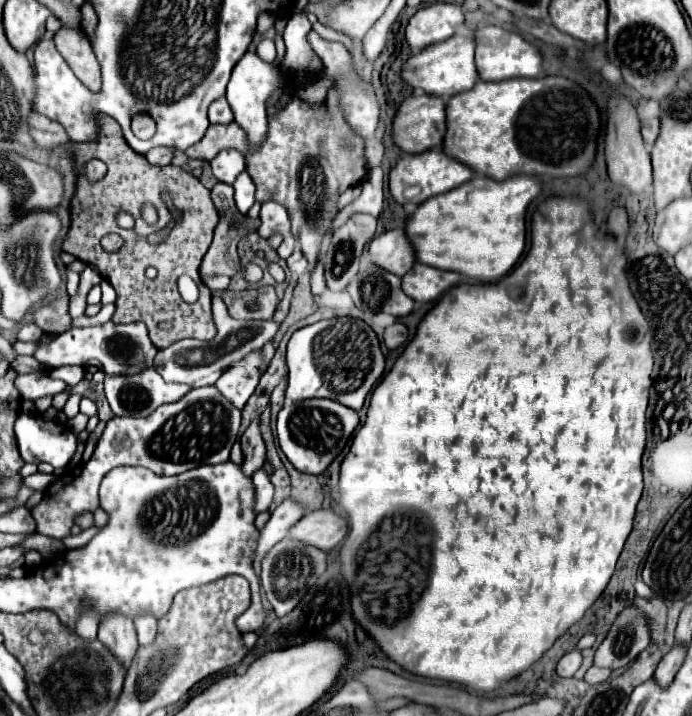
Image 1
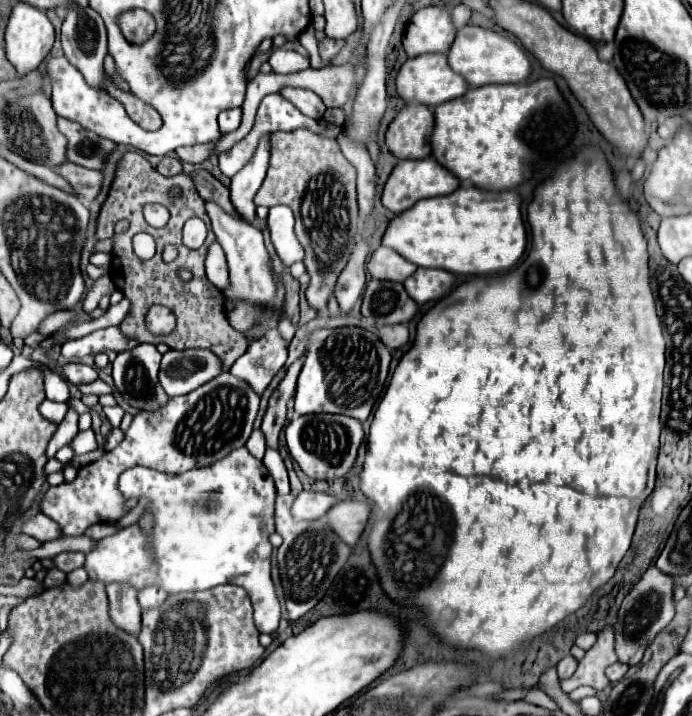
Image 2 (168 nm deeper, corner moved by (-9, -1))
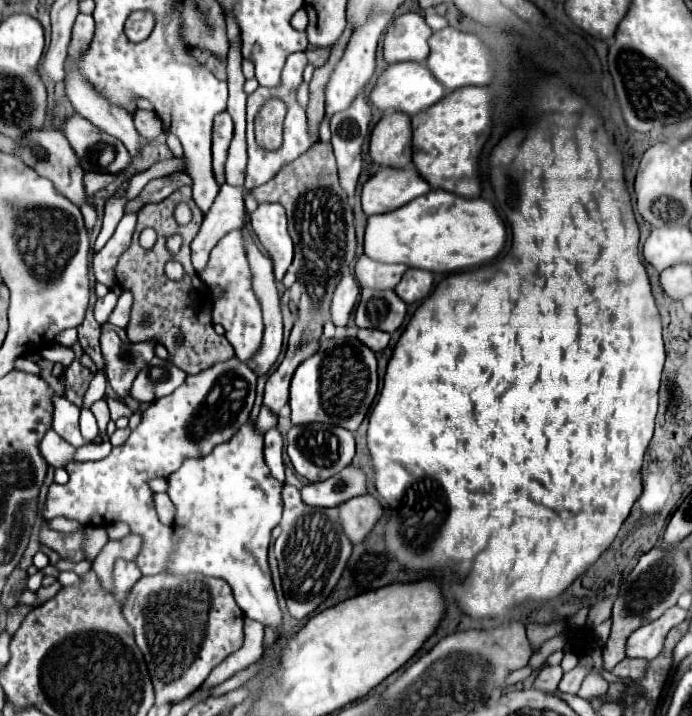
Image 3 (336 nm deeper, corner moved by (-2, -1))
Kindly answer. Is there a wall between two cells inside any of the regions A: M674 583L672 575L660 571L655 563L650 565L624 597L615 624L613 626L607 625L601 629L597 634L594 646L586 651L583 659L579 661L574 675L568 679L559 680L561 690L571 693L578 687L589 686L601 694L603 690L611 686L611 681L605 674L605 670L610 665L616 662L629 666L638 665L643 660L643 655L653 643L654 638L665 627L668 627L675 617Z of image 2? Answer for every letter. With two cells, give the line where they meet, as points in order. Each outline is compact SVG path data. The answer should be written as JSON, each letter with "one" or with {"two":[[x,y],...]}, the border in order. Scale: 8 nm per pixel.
{"A":{"two":[[614,625],[614,652],[618,661]]}}

